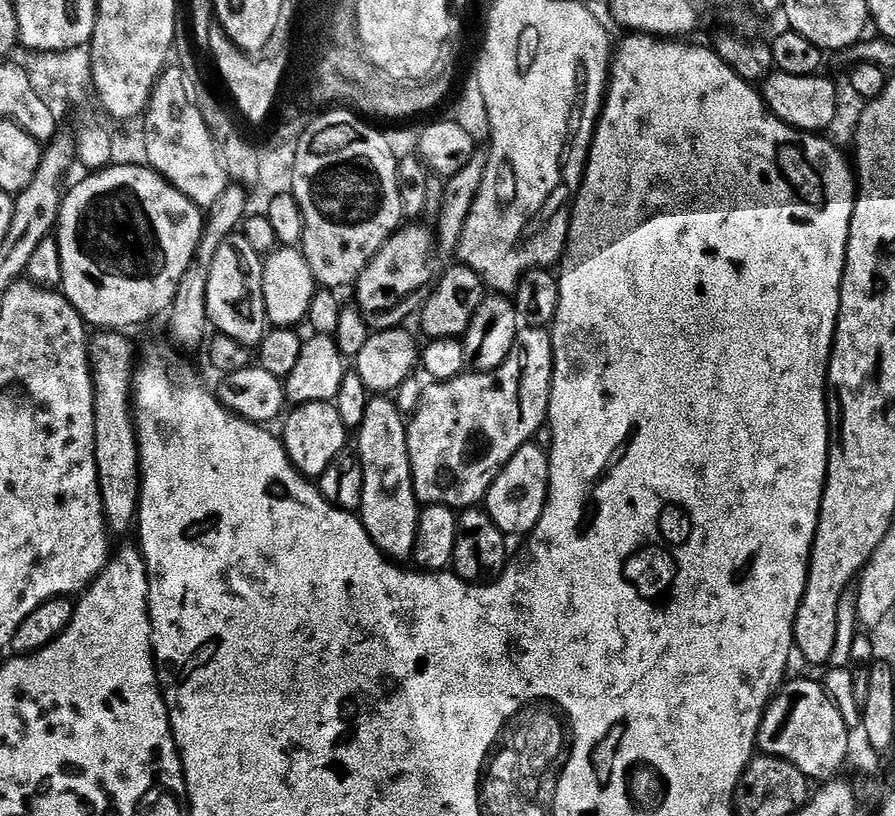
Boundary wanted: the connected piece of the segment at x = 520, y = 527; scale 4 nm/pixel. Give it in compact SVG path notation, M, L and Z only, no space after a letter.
M529 442L521 446L504 467L495 473L488 491L482 497L483 511L498 526L498 530L505 534L511 532L531 533L544 509L546 499L546 485L548 483L548 454L536 442Z

